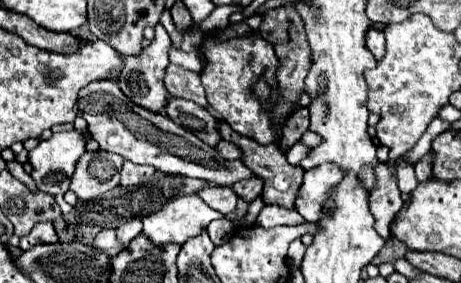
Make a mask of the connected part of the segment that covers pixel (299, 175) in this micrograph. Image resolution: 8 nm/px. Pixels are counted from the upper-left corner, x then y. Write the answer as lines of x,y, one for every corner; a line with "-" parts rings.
221,122
221,136
223,140
227,142
235,142
241,150
243,150
243,162
255,172
255,176
259,176
263,180
263,202
265,204
277,204
277,206
283,206
283,208
293,208
295,204
295,194
299,192
299,186
303,184
303,168
301,164
289,164
279,148
279,144
259,144
247,136
241,136
241,134
235,134
231,130
231,126
227,122

